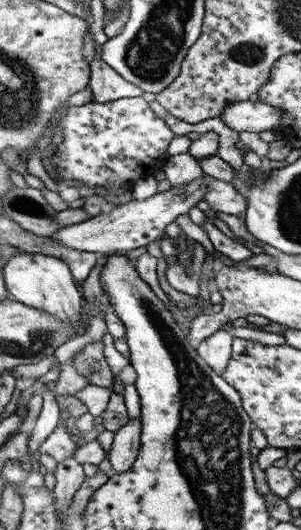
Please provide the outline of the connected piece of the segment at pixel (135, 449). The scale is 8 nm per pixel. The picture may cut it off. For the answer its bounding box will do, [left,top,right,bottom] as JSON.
[109,417,143,475]

